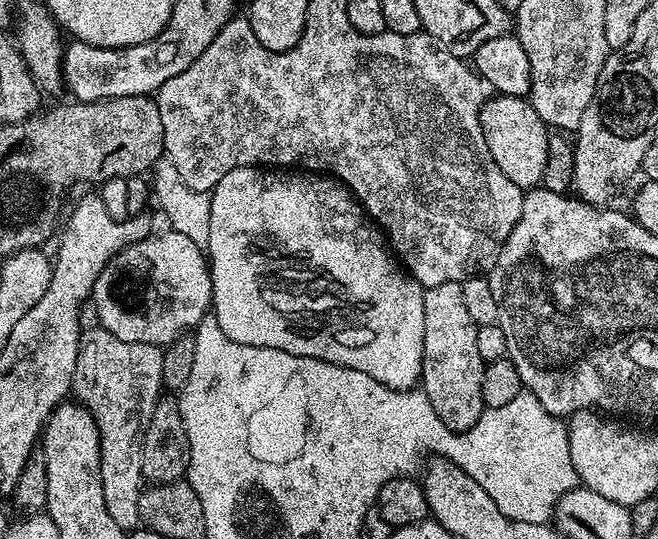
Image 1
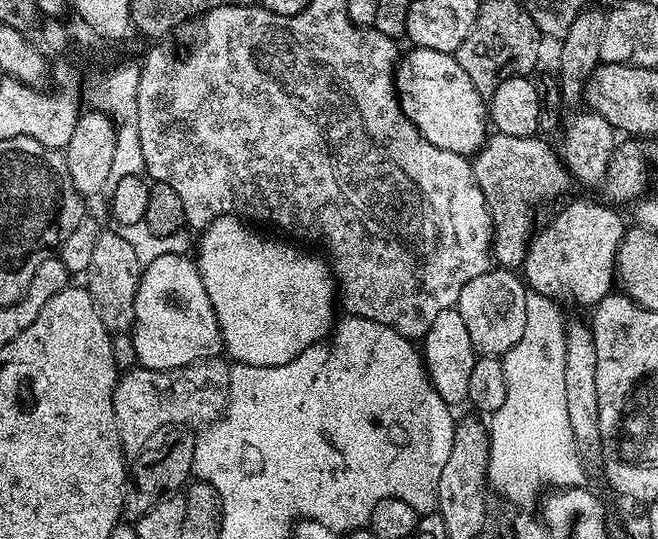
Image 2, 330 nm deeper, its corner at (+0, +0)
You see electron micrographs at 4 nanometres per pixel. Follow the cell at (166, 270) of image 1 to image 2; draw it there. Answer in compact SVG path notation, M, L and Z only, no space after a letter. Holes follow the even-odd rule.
M164 252L154 257L149 264L147 261L143 265L134 298L134 318L136 323L131 337L137 350L139 367L142 368L174 370L196 360L207 360L221 351L224 342L214 306L210 306L210 294L206 294L206 286L202 286L200 271L196 269L195 259L191 255L179 256L176 252Z

